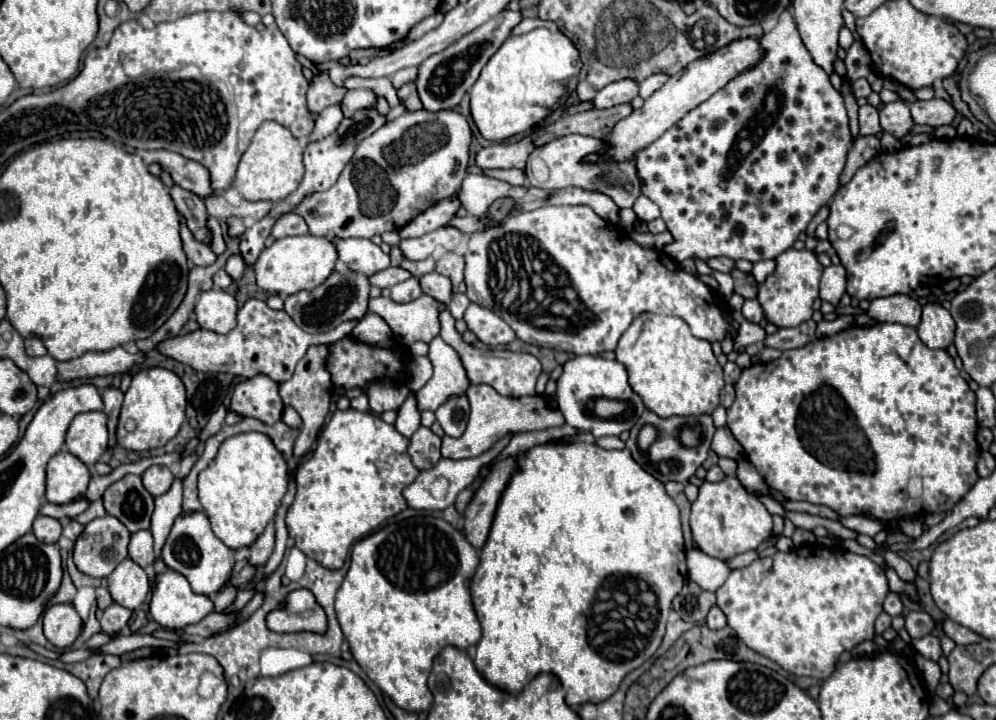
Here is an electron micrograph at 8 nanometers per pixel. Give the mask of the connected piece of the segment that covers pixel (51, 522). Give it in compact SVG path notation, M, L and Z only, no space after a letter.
M37 516L33 522L33 534L37 536L37 540L47 542L47 544L55 544L61 536L61 524L55 518L49 516Z

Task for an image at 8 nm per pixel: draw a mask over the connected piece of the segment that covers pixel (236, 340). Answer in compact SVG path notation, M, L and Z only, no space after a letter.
M247 300L245 306L237 314L237 326L229 334L215 334L211 330L195 330L183 336L171 336L161 340L155 348L157 352L191 366L197 372L229 372L241 378L253 378L259 374L269 376L277 384L289 380L295 372L297 362L305 356L309 346L331 344L347 336L359 320L347 320L341 326L321 332L309 334L301 330L285 310L271 310L263 300Z

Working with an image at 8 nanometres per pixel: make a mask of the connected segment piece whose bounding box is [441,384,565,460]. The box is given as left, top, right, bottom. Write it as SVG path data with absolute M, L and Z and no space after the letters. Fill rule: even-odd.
M479 384L471 386L467 390L467 398L471 404L471 416L467 430L461 438L449 438L443 436L441 454L443 458L473 458L487 452L497 440L501 440L507 434L521 434L521 432L533 432L533 430L545 430L553 426L563 426L565 418L561 416L557 406L551 406L549 402L555 398L555 394L535 394L535 396L519 396L519 398L505 398L499 396L491 386Z

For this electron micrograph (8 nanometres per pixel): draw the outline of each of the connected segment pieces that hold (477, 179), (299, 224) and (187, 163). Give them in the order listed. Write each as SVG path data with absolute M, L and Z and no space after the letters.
M477 172L469 174L463 180L461 188L457 190L461 206L465 206L467 212L473 216L487 214L493 200L511 198L511 200L519 202L525 194L527 194L527 186L513 186L509 182L487 178L487 176L477 174Z
M295 212L285 214L277 220L277 224L273 226L273 238L285 238L285 236L299 236L299 234L307 234L309 228L305 224L305 220L301 220L301 216L297 216Z
M135 150L145 164L159 162L165 172L169 172L177 186L197 194L199 198L213 196L213 186L209 184L209 170L203 164L197 164L195 160L185 160L185 156L169 150Z

